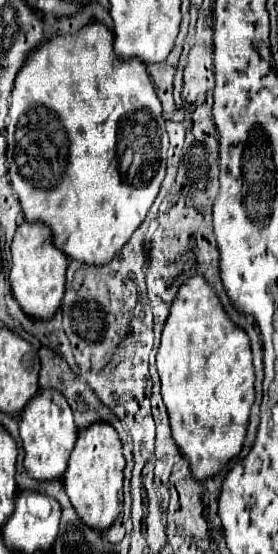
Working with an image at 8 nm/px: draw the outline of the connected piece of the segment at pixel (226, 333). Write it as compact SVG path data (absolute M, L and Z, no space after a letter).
M204 276L188 278L176 294L172 302L170 316L162 330L162 342L158 346L156 366L162 380L162 400L168 408L172 438L180 448L182 456L190 464L190 472L194 480L202 482L216 476L232 458L236 458L242 450L244 436L248 430L250 408L254 404L254 366L252 366L252 350L246 332L232 324L228 314L224 312L218 296L204 280Z

